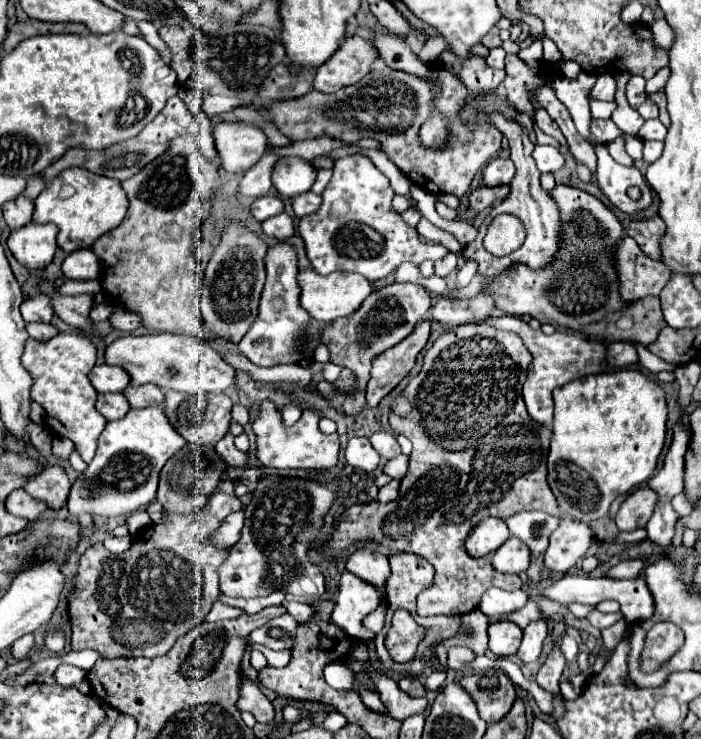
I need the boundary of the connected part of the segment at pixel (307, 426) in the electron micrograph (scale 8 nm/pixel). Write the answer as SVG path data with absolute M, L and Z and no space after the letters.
M269 400L261 404L257 418L253 420L253 432L257 438L257 458L269 468L331 468L337 462L339 438L337 434L323 434L319 430L321 414L313 408L305 408L301 418L293 426L285 426L277 406Z

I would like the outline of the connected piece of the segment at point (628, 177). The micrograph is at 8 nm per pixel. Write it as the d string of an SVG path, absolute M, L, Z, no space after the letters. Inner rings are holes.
M595 144L597 150L597 184L603 194L623 212L635 214L651 204L651 188L645 176L635 166L621 166L617 164L605 146ZM637 186L641 190L639 200L631 200L627 196L627 188Z

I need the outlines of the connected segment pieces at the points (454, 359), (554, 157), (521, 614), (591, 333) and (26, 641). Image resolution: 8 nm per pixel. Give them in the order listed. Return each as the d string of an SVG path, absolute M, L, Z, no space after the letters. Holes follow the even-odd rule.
M461 324L451 332L443 332L427 350L421 372L403 390L403 396L411 404L411 412L407 416L399 416L393 412L393 418L389 422L395 434L403 434L413 442L409 472L401 480L399 496L397 500L387 504L371 502L349 506L341 514L333 542L329 542L329 560L337 560L343 548L361 538L373 538L373 542L383 544L391 550L413 552L425 558L431 566L435 566L435 578L433 584L417 596L419 616L467 614L479 606L481 594L491 586L503 590L519 590L519 576L497 572L486 558L469 558L465 550L465 538L469 530L487 516L507 520L509 516L523 510L543 510L547 514L559 516L557 500L547 484L545 458L549 454L551 430L539 426L529 418L521 394L529 362L529 350L513 332L501 332L485 324Z
M535 145L532 157L541 173L554 172L563 167L563 155L559 149L549 145Z
M529 600L519 612L515 612L511 616L503 616L503 620L511 620L511 622L515 622L521 628L525 628L525 624L529 624L533 620L543 620L543 618L545 618L545 614L541 612L537 602L533 602L533 600Z
M556 185L553 190L549 190L549 196L555 200L561 212L561 228L559 228L559 248L553 256L553 262L549 266L543 266L539 270L529 268L527 264L513 264L499 276L493 276L491 280L485 276L475 276L469 286L457 290L457 298L473 298L477 294L487 294L493 298L495 308L501 310L503 314L513 314L513 316L525 316L529 314L531 318L537 318L541 324L553 324L553 326L563 326L575 332L583 332L585 338L595 340L595 342L637 342L643 346L649 346L657 340L659 330L665 326L665 320L661 316L661 306L657 296L645 296L645 300L635 300L631 304L625 304L621 294L619 294L619 274L617 274L617 260L615 260L615 250L619 242L623 240L623 228L619 220L615 218L613 210L609 210L599 198L587 194L578 188L566 185ZM629 316L631 326L619 326L619 320Z
M33 634L21 636L21 638L11 646L11 656L15 658L15 654L29 654L31 648L33 648Z

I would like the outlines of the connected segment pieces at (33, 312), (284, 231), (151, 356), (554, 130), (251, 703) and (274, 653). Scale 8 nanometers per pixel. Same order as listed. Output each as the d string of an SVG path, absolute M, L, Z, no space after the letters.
M35 296L29 298L27 302L21 304L21 316L25 324L31 322L51 322L53 318L53 306L51 306L51 296Z
M285 212L277 214L277 216L271 216L267 218L263 224L261 224L263 232L269 236L269 238L275 238L279 242L287 240L293 236L293 218Z
M183 334L123 336L107 346L105 360L107 364L125 368L131 376L131 384L157 384L163 390L187 394L223 392L235 380L235 368L231 368L209 344Z
M539 108L539 110L535 112L535 122L537 122L537 126L539 126L545 134L549 134L549 136L557 138L561 144L565 144L565 138L563 138L563 134L561 134L559 126L555 124L555 120L553 120L543 108Z
M241 672L241 688L239 688L239 700L237 700L237 708L241 712L251 712L257 722L273 722L273 706L267 700L267 696L261 694L259 686L255 682L251 682L243 672Z
M255 644L253 648L261 650L261 652L265 654L269 666L277 666L277 668L281 668L281 666L287 666L289 660L291 660L291 650L271 650L271 648L267 648L267 646L259 646L259 644Z

